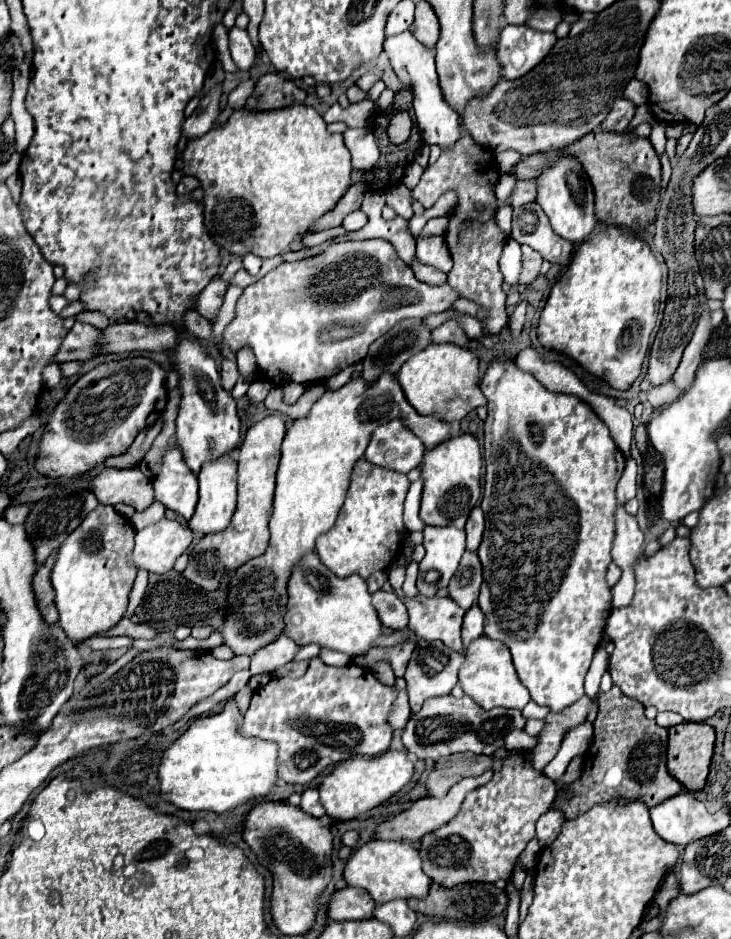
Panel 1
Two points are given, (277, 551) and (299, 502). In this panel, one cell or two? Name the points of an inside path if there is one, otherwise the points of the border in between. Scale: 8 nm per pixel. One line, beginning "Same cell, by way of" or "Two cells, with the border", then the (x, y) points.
Same cell, by way of (277, 538)

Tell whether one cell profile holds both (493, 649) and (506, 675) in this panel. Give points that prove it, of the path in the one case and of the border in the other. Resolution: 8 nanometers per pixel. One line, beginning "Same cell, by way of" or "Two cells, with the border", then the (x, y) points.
Same cell, by way of (501, 662)

